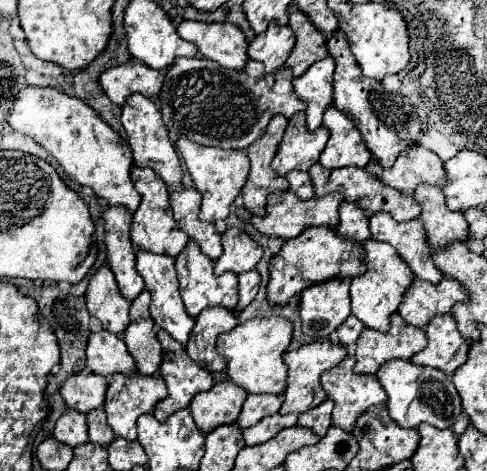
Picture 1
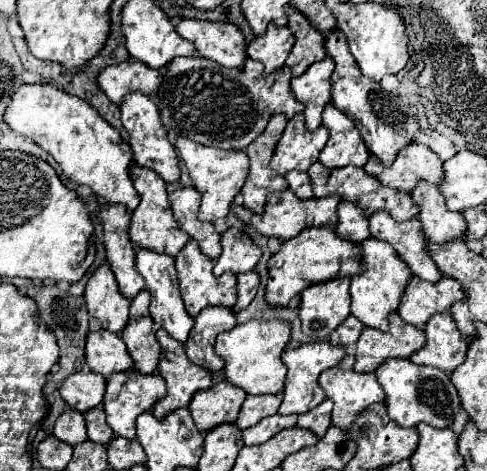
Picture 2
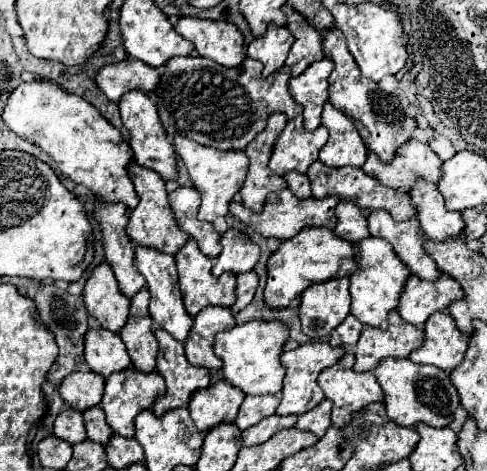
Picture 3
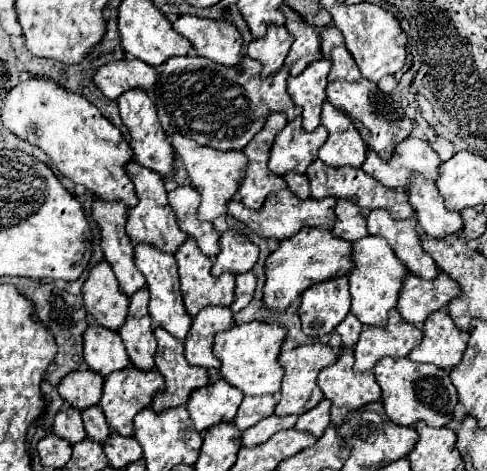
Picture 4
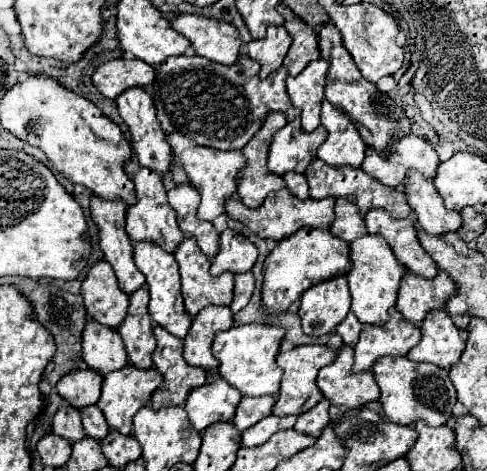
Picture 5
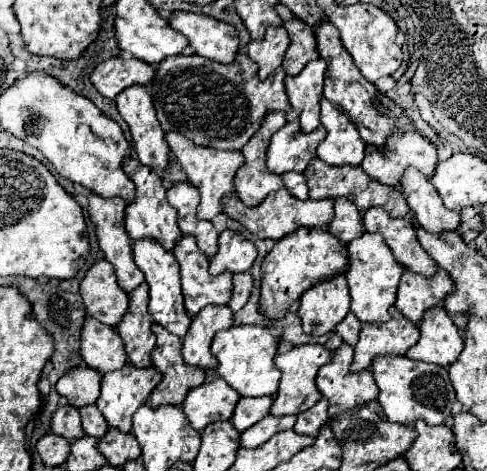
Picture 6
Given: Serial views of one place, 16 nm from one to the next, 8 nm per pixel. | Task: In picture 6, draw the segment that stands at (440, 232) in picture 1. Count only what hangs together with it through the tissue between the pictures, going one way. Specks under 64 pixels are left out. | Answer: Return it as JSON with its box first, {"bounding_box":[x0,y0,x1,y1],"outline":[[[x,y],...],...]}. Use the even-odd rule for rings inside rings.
{"bounding_box":[402,168,460,234],"outline":[[[416,168],[406,170],[402,188],[408,206],[416,214],[420,228],[426,228],[426,232],[442,234],[442,232],[452,232],[460,226],[460,214],[444,208],[444,202],[440,200],[436,188]]]}

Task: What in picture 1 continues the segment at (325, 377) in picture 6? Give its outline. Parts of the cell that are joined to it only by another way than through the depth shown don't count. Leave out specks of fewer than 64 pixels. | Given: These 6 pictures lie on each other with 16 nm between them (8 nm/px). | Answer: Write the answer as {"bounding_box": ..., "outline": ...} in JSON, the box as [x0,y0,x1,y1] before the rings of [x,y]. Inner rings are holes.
{"bounding_box":[322,356,388,430],"outline":[[[346,356],[336,368],[328,370],[322,374],[322,386],[324,390],[328,392],[328,398],[334,400],[334,412],[332,412],[332,424],[334,426],[340,426],[344,430],[352,430],[356,420],[360,418],[362,412],[366,412],[370,406],[374,404],[386,404],[388,396],[384,392],[384,388],[380,386],[378,378],[376,376],[360,376],[360,374],[354,374],[354,356]]]}

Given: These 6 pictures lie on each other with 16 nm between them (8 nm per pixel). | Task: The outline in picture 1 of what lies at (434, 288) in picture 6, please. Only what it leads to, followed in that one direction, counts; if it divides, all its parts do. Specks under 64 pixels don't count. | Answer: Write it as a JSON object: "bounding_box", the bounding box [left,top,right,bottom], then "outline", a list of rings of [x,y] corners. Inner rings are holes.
{"bounding_box":[398,278,468,328],"outline":[[[416,278],[412,288],[404,294],[398,312],[408,324],[426,328],[436,314],[448,314],[456,302],[468,300],[466,288],[454,278],[444,278],[440,284],[428,284]]]}

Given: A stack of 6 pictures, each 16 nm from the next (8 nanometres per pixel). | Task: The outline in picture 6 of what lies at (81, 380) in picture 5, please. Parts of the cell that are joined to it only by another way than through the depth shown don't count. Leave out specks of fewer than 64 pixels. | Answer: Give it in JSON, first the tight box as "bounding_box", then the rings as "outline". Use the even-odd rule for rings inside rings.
{"bounding_box":[56,368,102,408],"outline":[[[72,368],[58,380],[56,390],[60,396],[68,400],[70,406],[82,408],[98,400],[100,380],[102,380],[100,372],[92,368]]]}

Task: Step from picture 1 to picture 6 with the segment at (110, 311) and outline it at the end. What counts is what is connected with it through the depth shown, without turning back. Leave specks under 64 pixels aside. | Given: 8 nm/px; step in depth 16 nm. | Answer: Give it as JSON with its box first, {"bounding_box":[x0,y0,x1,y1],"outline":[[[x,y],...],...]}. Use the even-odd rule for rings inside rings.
{"bounding_box":[80,260,128,328],"outline":[[[106,260],[96,262],[86,272],[80,284],[80,296],[84,298],[86,314],[112,328],[120,324],[128,308],[128,294],[118,286],[114,268]]]}

